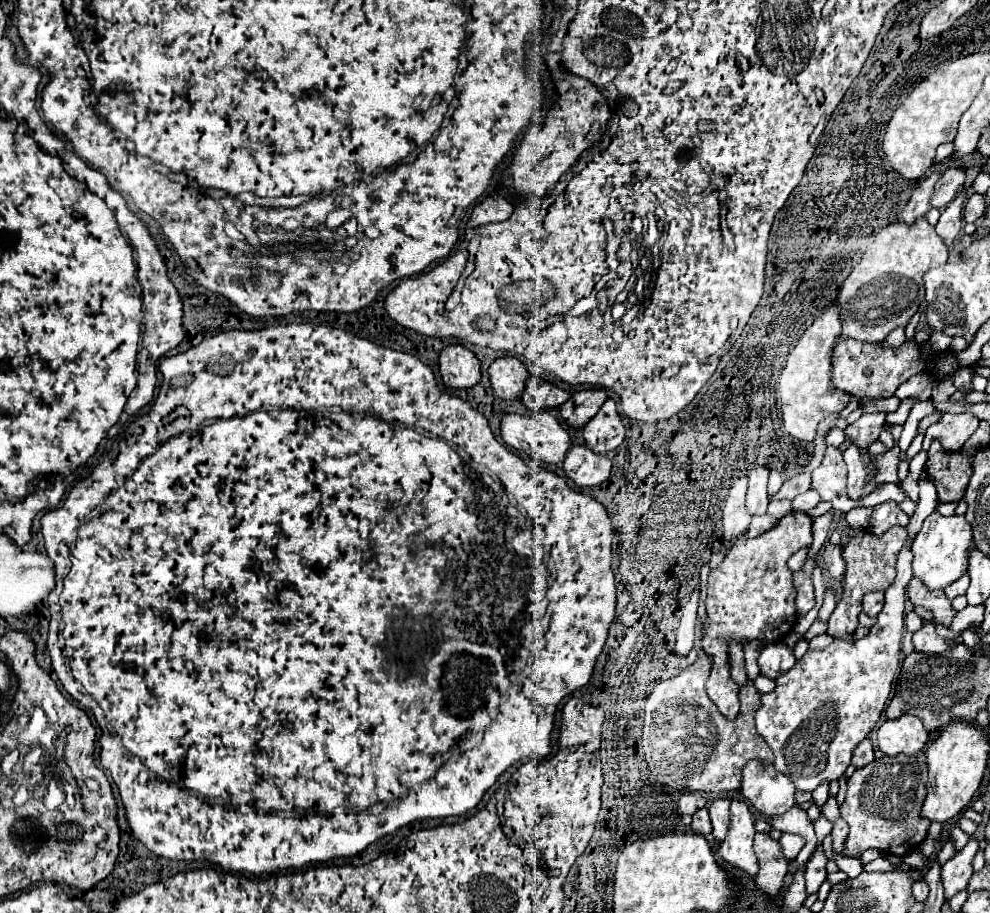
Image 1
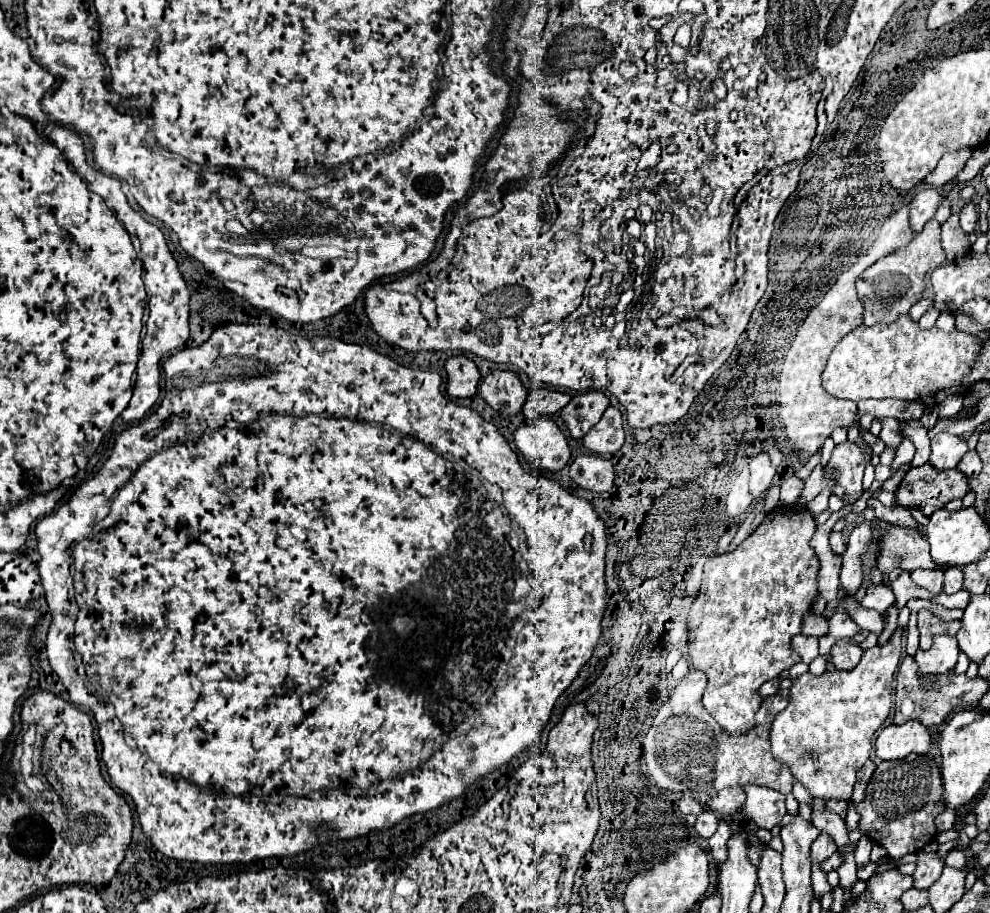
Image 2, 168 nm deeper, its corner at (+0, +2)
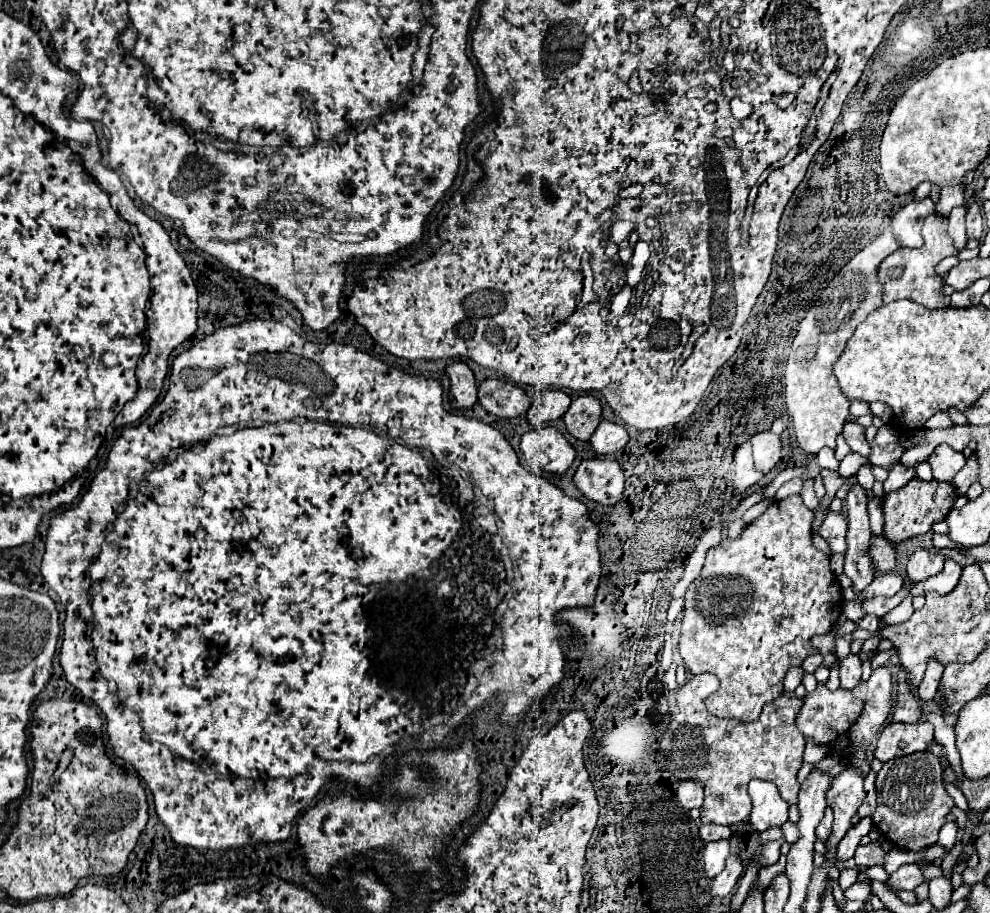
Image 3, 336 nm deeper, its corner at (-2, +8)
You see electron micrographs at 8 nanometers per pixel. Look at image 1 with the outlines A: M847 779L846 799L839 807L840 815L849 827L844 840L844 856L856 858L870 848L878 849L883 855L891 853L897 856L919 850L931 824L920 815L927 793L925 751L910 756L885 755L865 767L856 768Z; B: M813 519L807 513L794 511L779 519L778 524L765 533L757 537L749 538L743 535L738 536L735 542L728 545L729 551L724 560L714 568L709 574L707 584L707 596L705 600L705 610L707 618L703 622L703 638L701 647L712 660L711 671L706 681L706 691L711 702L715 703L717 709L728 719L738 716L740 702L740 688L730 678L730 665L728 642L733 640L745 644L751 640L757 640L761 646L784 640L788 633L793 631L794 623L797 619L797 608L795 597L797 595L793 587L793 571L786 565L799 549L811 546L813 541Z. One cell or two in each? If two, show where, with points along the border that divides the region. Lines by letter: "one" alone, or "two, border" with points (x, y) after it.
A: one
B: one

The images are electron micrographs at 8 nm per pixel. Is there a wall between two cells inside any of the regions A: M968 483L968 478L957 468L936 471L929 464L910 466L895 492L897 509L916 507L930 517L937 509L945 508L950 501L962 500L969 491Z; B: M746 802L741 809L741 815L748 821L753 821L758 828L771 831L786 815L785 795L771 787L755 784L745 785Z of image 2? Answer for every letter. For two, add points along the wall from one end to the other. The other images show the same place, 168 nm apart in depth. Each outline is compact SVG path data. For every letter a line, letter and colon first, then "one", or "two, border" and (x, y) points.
A: one
B: one

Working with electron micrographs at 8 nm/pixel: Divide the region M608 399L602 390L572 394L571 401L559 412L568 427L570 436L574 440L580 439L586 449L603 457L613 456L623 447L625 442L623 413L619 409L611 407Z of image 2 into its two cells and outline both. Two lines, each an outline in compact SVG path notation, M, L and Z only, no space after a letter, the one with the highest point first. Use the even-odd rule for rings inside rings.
M602 390L572 394L571 401L560 410L559 414L574 440L582 440L588 430L600 421L610 406L608 399Z
M608 406L600 421L582 438L584 447L603 457L617 453L625 442L622 414L619 409Z

